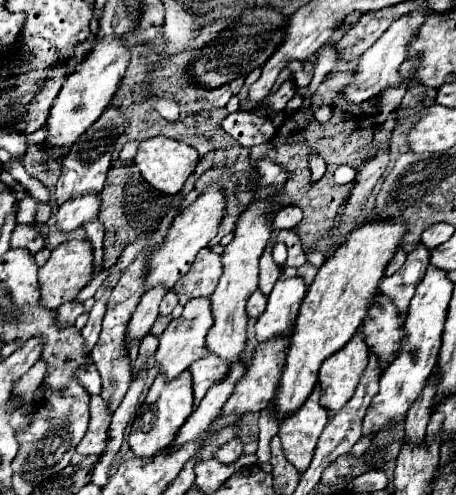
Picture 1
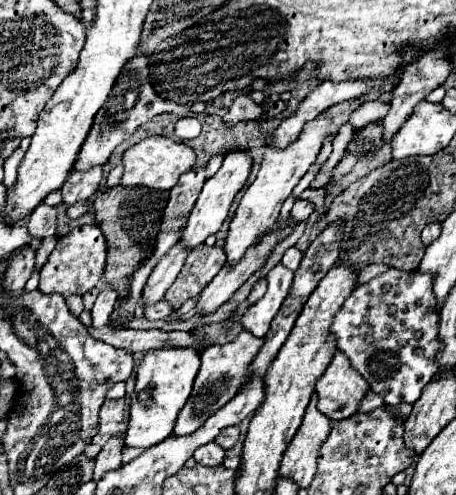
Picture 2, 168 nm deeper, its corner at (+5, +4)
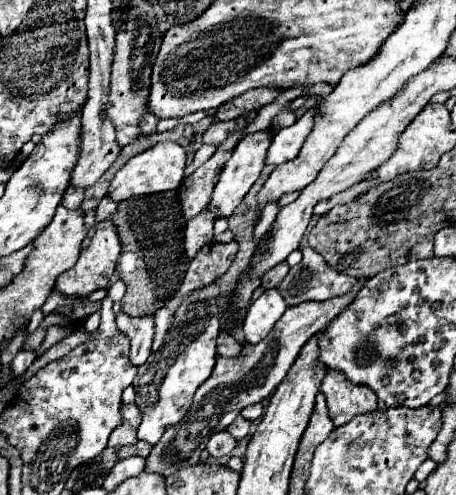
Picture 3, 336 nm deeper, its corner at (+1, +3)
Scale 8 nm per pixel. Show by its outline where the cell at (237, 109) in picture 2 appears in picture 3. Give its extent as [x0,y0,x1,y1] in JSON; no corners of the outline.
[185,144,215,178]

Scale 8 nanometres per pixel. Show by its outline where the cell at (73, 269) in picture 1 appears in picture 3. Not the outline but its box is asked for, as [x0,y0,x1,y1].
[57,220,121,298]

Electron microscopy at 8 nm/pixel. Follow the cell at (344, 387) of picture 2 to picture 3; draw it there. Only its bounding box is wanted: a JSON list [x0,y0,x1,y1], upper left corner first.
[321,372,377,426]

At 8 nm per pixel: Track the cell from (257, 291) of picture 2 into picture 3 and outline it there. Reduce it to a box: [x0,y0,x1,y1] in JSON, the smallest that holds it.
[263,262,289,288]

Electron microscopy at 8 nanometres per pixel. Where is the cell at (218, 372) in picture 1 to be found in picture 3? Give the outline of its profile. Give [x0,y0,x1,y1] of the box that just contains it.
[145,280,365,478]

